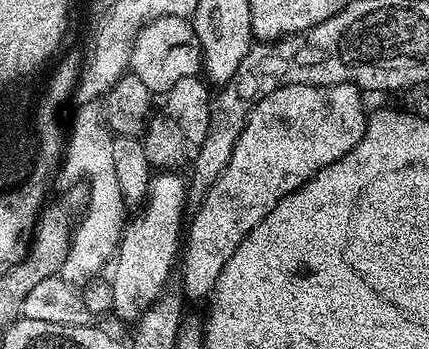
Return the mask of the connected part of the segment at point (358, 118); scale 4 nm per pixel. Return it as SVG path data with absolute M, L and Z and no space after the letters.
M300 83L275 89L275 93L263 97L253 106L253 111L245 120L243 133L231 153L231 161L227 161L227 169L223 169L221 176L210 185L204 199L194 210L198 211L194 213L193 221L187 225L187 236L183 243L185 264L181 267L180 286L189 299L208 296L212 292L219 273L223 273L227 261L245 240L245 235L251 233L251 229L255 229L263 217L267 217L286 189L316 175L336 159L341 159L361 140L367 122L367 110L361 104L361 95L362 92L354 83L336 83L330 87L312 87Z

